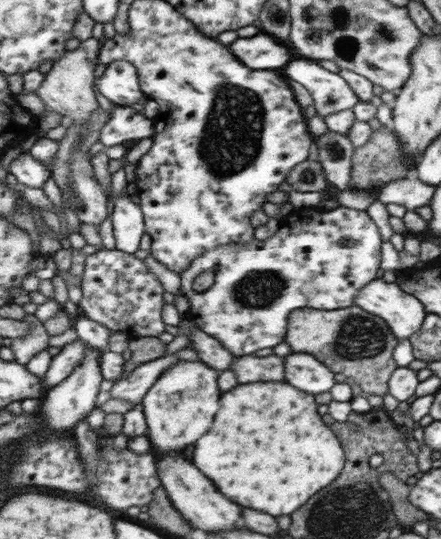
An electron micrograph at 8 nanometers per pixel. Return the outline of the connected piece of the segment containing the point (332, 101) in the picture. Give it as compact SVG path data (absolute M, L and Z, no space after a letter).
M291 60L285 76L301 84L311 98L316 114L321 118L333 112L351 109L357 102L351 87L338 73L333 73L309 60Z

